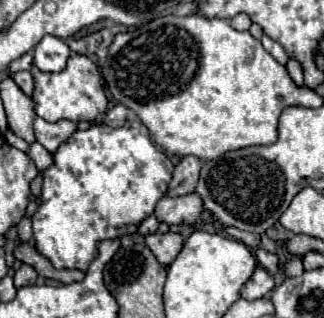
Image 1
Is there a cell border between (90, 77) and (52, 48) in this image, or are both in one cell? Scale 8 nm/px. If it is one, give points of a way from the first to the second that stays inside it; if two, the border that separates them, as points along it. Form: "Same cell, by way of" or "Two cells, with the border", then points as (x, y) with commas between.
Two cells, with the border (34, 64), (40, 70), (42, 70), (42, 72), (58, 73), (64, 70), (64, 68), (67, 66), (68, 60), (70, 59), (72, 53)

